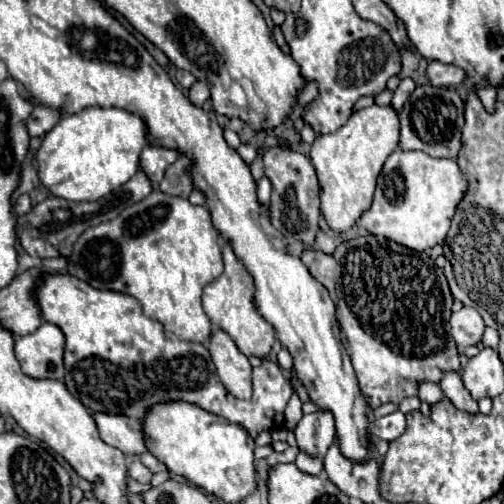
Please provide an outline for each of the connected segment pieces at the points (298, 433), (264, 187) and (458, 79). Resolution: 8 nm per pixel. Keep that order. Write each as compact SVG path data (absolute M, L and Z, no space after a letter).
M313 412L313 414L303 414L299 420L297 428L293 430L297 446L301 452L323 458L327 448L335 440L335 422L329 412Z
M263 176L263 178L257 182L259 202L261 202L261 204L267 204L267 202L269 202L269 194L271 194L271 182L269 182L267 176Z
M429 62L425 76L429 80L431 86L455 86L461 84L465 80L465 72L461 72L461 68L451 66L451 64L441 64L441 62Z

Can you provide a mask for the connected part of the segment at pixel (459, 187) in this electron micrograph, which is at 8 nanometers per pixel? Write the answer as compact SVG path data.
M395 150L377 180L377 190L375 190L375 200L373 206L361 216L359 224L363 228L367 228L373 236L385 236L401 246L407 246L411 250L423 252L435 244L443 244L451 226L451 218L459 206L459 202L463 200L467 192L467 178L465 174L459 170L455 160L449 158L433 158L425 152L405 152L405 150Z

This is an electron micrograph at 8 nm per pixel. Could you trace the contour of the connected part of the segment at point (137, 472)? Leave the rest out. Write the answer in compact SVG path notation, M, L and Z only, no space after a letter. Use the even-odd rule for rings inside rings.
M135 460L133 464L131 464L131 468L129 468L129 476L133 476L137 482L141 482L141 484L149 484L151 482L151 470L149 468L145 468L139 460Z

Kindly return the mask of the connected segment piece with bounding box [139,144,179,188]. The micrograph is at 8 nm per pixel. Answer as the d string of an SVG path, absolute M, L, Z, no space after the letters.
M147 144L143 148L143 152L141 152L139 166L147 174L147 178L151 180L153 188L157 188L159 182L163 180L163 174L167 170L167 166L171 166L177 158L179 158L179 152L177 150L165 150L165 148Z

